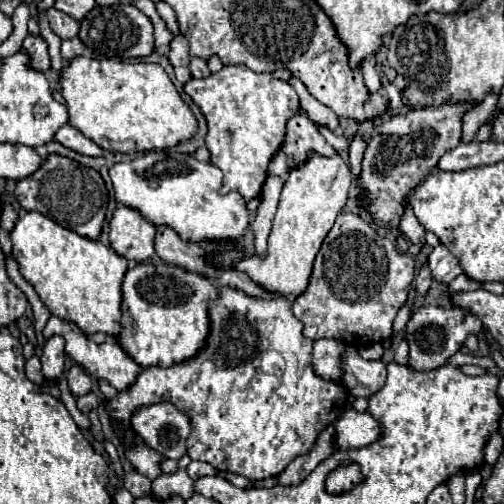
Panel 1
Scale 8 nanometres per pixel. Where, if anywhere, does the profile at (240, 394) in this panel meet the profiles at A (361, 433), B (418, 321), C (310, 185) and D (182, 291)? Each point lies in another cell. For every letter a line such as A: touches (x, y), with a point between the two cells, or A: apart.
A: touches (340, 414)
B: apart
C: touches (285, 296)
D: touches (204, 344)

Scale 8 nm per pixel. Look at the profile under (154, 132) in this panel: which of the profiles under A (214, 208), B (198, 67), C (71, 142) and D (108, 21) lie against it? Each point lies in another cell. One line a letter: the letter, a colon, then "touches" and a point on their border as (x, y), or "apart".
A: touches (150, 150)
B: apart
C: touches (86, 136)
D: touches (110, 58)

